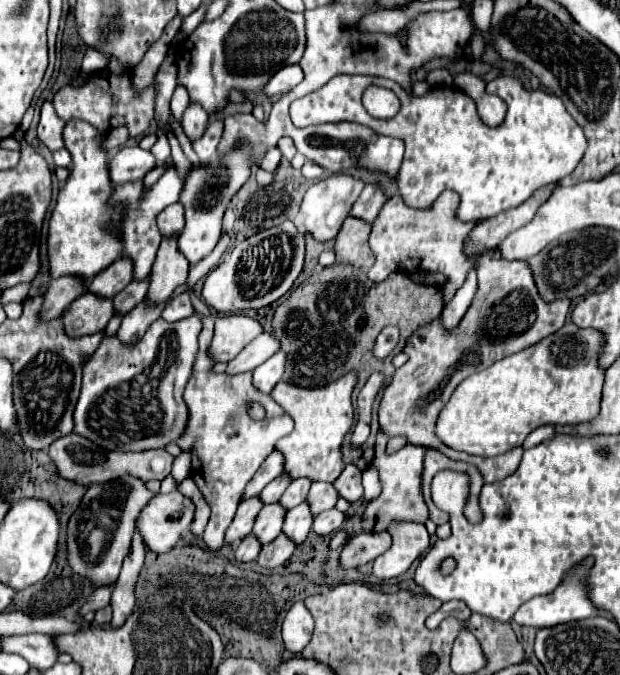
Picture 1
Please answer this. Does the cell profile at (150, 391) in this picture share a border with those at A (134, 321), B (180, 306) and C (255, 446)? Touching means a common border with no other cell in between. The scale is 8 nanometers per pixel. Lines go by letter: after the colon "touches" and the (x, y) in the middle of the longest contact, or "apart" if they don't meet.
A: touches (141, 336)
B: touches (176, 320)
C: touches (190, 375)

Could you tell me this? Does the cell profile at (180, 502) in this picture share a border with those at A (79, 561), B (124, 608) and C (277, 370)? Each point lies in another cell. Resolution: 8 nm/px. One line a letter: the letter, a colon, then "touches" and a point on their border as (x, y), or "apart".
A: touches (140, 512)
B: touches (142, 538)
C: apart

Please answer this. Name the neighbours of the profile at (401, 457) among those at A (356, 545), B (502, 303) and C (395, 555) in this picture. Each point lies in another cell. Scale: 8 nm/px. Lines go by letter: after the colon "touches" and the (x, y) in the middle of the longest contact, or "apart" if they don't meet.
A: touches (375, 532)
B: touches (418, 445)
C: touches (404, 522)

